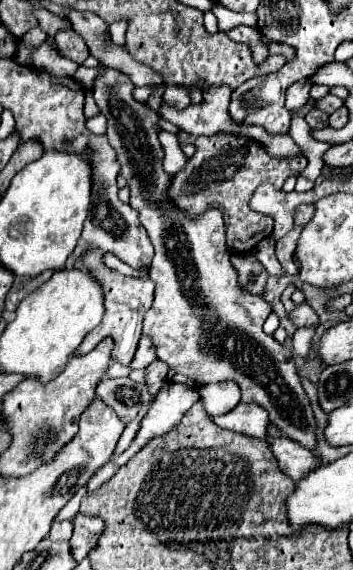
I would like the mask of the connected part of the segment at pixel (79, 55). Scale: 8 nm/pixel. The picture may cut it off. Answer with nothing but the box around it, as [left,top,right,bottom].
[55,27,89,65]

